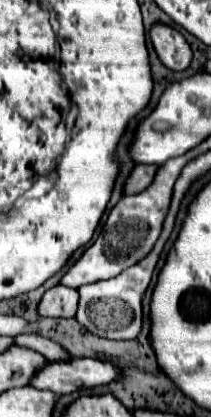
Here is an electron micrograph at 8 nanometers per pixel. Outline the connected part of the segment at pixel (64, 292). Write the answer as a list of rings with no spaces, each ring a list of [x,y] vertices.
[[[58,284],[42,296],[38,304],[38,314],[52,318],[74,318],[76,306],[78,306],[76,290]]]

